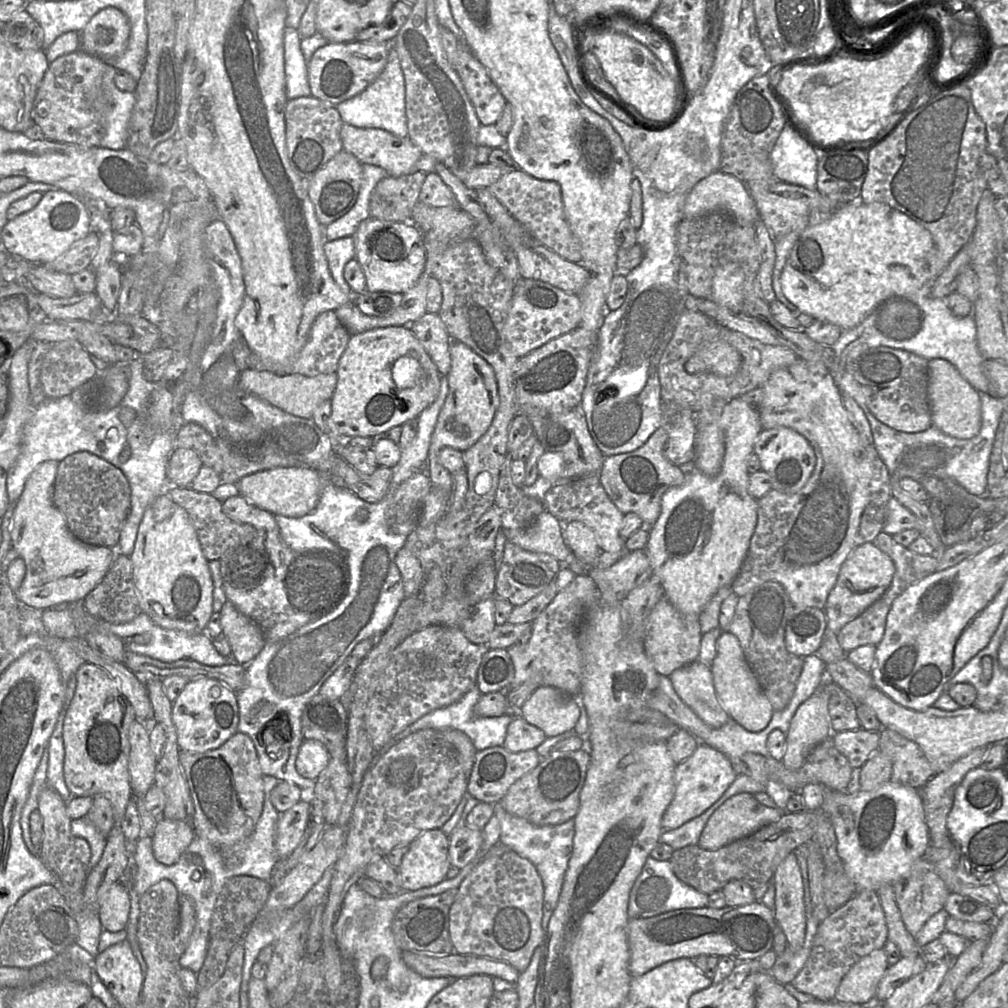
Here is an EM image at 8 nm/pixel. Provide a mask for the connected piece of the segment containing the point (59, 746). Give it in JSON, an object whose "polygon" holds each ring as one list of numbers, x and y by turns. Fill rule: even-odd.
{"polygon":[[61,709,54,731,48,743,49,759,47,785,53,788,68,803,74,796,69,791,64,779,65,749,63,743,63,726,67,711]]}

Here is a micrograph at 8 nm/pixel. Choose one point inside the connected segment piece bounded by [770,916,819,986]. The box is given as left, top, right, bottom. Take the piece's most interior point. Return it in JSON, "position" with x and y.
{"position":[788,964]}

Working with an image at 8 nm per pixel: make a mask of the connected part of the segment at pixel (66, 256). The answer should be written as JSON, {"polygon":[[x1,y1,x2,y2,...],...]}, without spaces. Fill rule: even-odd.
{"polygon":[[90,231,84,238,73,243,62,255,57,257,53,262,50,264,41,265,47,265,54,271,69,275,76,274,83,271,84,269,90,269,90,264,97,251,98,243,99,240,97,235,93,231]]}

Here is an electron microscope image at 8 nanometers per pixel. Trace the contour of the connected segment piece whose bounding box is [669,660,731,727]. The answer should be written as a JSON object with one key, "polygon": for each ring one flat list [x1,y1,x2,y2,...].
{"polygon":[[696,660,673,671,669,679,680,699,707,725,721,727,731,719,717,697,709,665]]}

